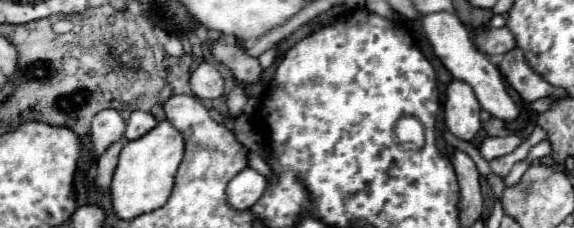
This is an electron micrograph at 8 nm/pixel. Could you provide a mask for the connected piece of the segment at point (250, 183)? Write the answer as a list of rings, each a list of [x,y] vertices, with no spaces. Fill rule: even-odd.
[[[244,168],[226,186],[228,204],[234,210],[252,208],[258,202],[258,198],[264,194],[264,190],[266,190],[266,178],[252,168]]]

